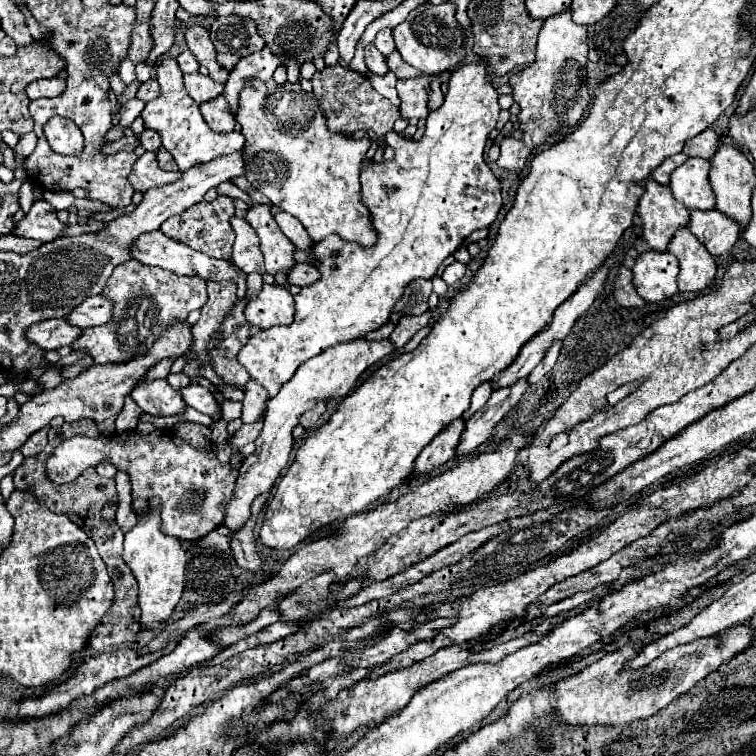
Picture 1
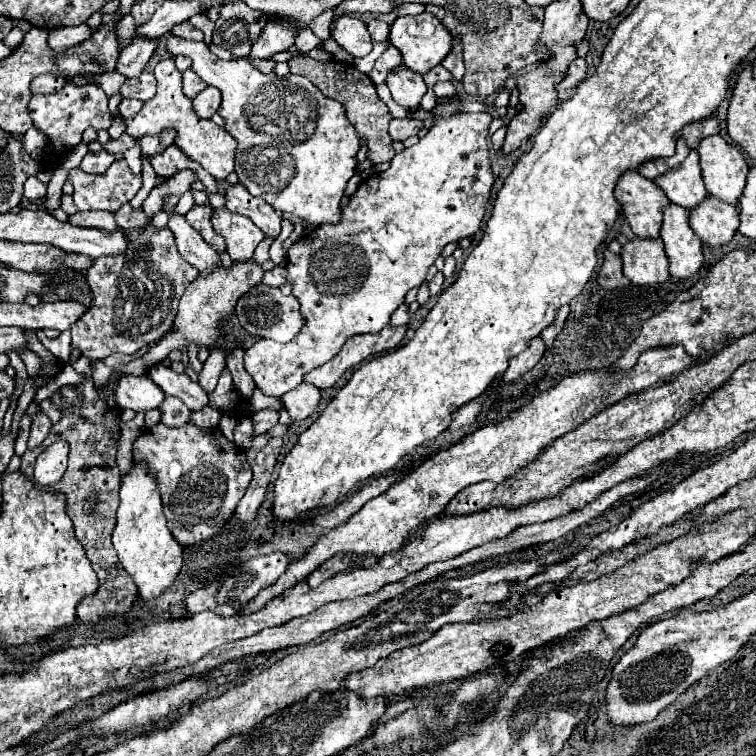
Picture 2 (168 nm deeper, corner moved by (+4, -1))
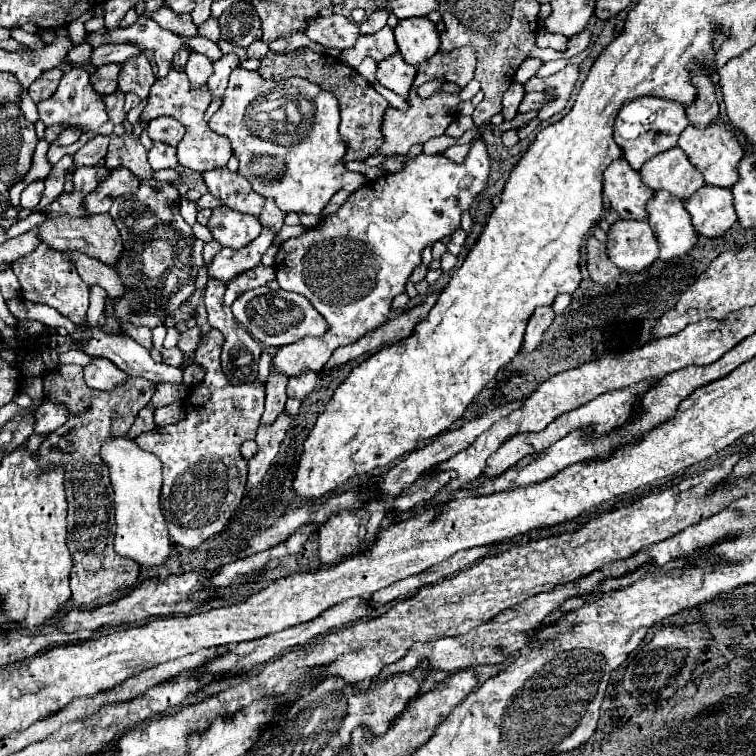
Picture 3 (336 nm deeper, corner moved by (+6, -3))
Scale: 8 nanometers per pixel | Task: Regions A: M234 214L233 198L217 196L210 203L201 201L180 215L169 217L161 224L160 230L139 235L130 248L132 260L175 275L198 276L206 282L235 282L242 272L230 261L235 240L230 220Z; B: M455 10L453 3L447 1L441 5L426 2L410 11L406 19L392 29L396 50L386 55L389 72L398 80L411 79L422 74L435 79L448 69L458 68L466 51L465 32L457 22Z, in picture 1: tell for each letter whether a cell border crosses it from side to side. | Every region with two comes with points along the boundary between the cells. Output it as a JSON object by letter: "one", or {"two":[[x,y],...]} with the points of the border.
{"A":{"two":[[159,230],[209,256],[229,260]]},"B":{"two":[[395,50],[407,62],[421,74]]}}

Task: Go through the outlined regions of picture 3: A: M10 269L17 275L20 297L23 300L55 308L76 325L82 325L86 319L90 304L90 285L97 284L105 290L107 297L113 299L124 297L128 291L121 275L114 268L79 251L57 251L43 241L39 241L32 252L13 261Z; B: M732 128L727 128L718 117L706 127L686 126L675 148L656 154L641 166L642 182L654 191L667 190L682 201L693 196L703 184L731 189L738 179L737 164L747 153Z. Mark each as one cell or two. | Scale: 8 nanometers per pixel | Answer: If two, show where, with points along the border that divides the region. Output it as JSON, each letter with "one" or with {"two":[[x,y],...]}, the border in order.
{"A":{"two":[[67,252],[66,254],[74,263],[77,273],[85,282],[90,284]]},"B":{"two":[[676,146],[701,174],[702,180],[705,183]]}}

